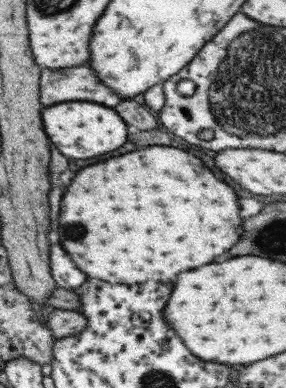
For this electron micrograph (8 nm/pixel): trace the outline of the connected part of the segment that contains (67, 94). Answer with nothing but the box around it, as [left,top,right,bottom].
[39,66,121,106]

